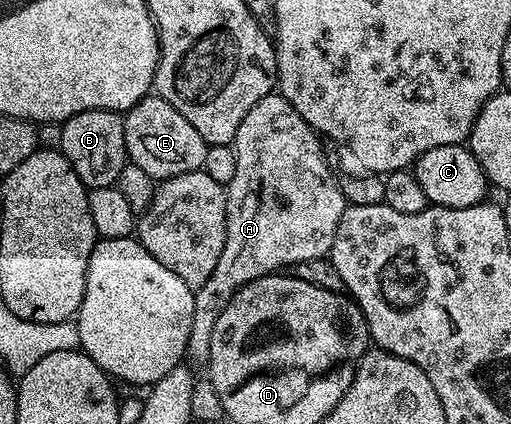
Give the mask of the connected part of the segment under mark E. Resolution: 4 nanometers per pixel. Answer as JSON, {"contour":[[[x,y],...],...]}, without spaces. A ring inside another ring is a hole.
{"contour":[[[145,96],[123,115],[124,139],[131,165],[150,172],[157,180],[173,178],[203,167],[208,143],[194,132],[194,124],[159,96]]]}

